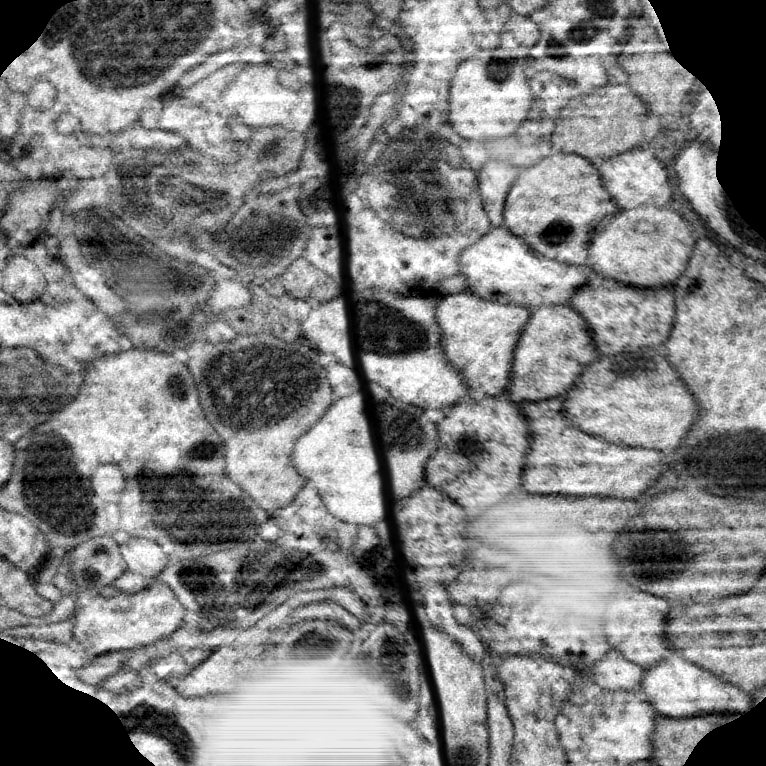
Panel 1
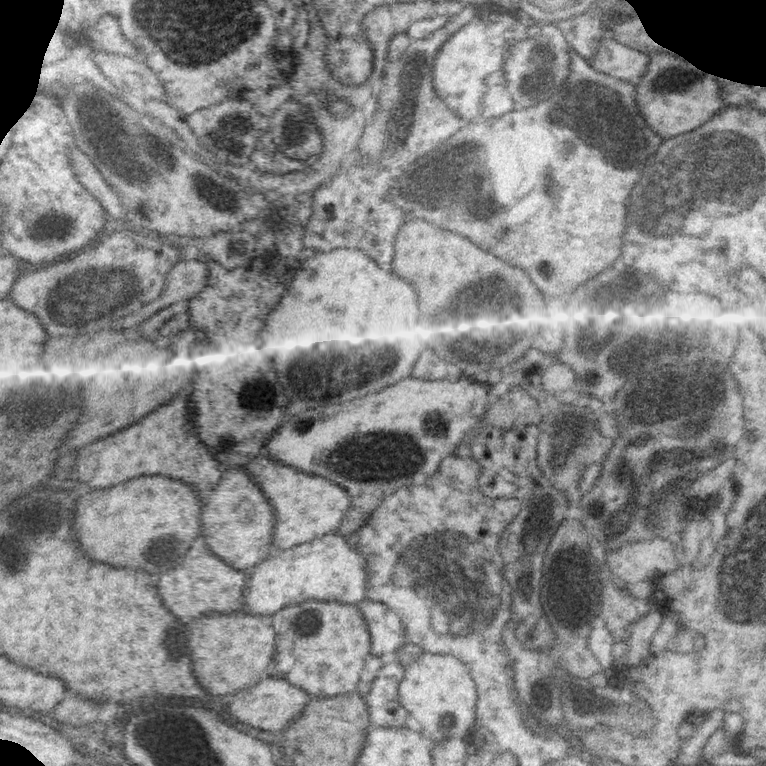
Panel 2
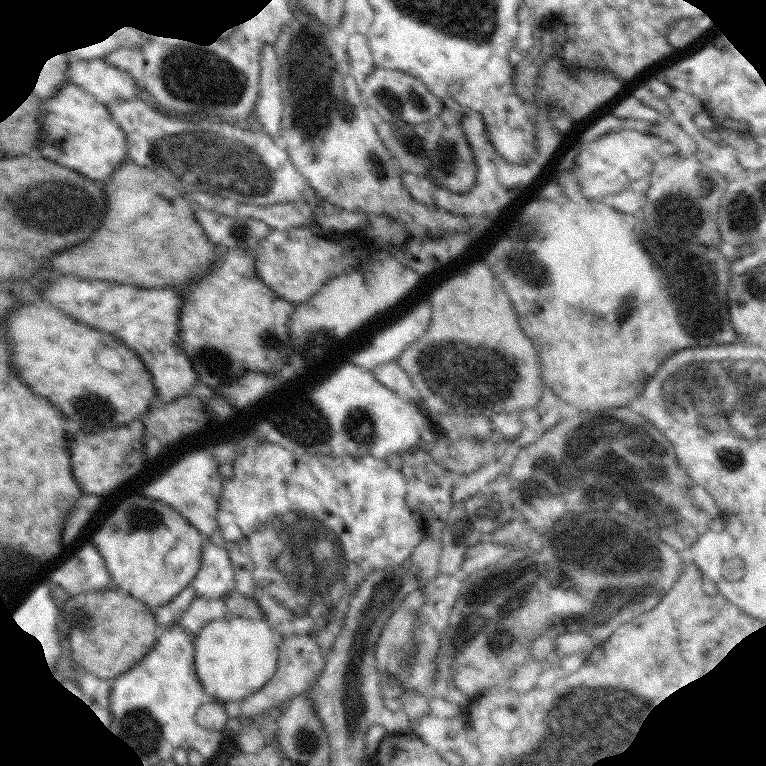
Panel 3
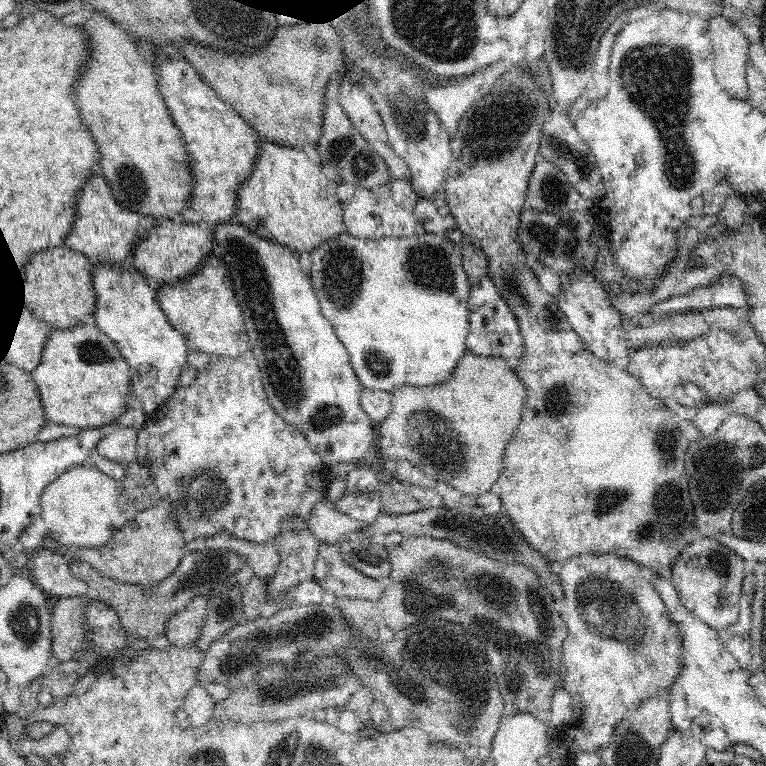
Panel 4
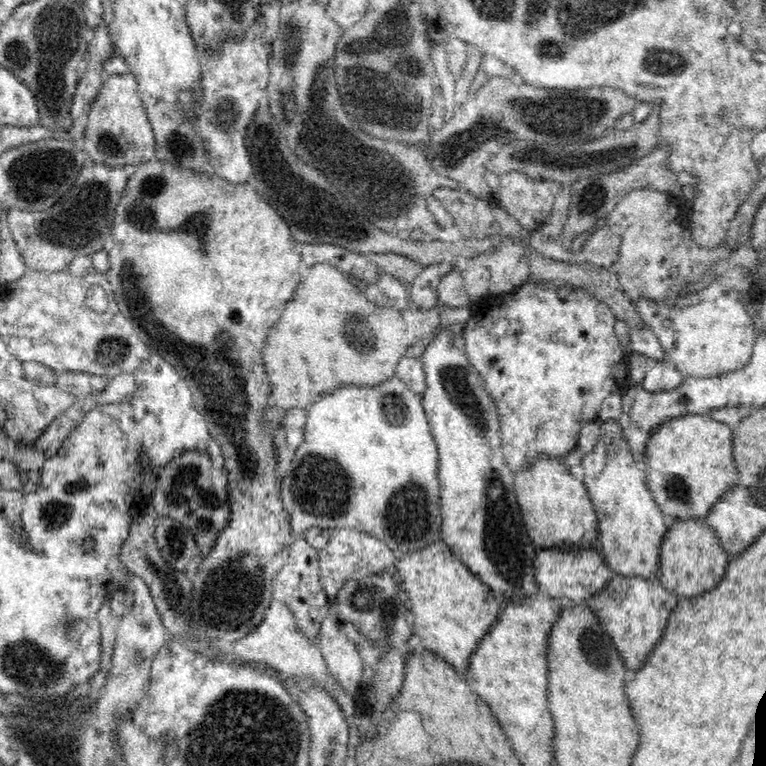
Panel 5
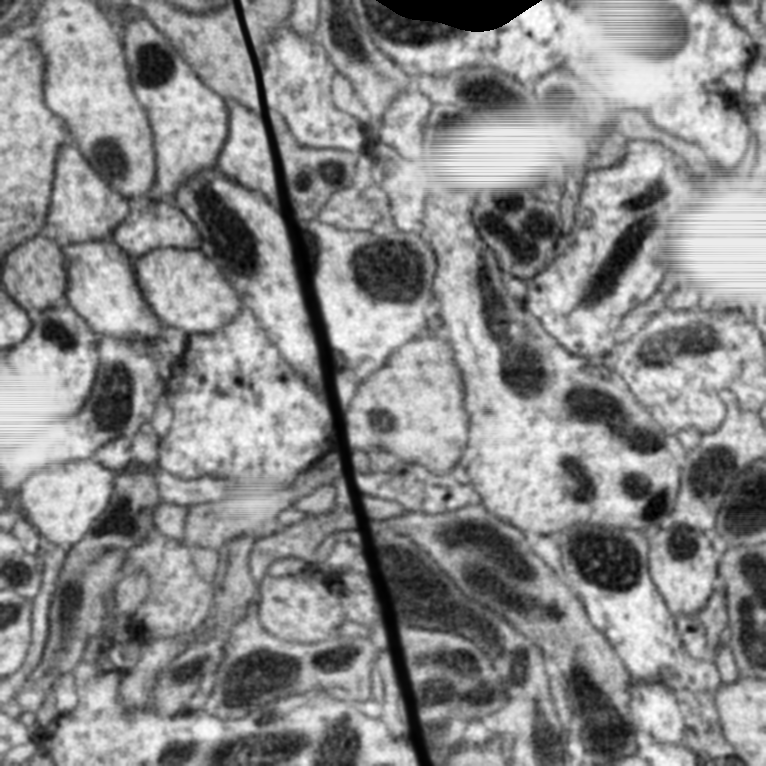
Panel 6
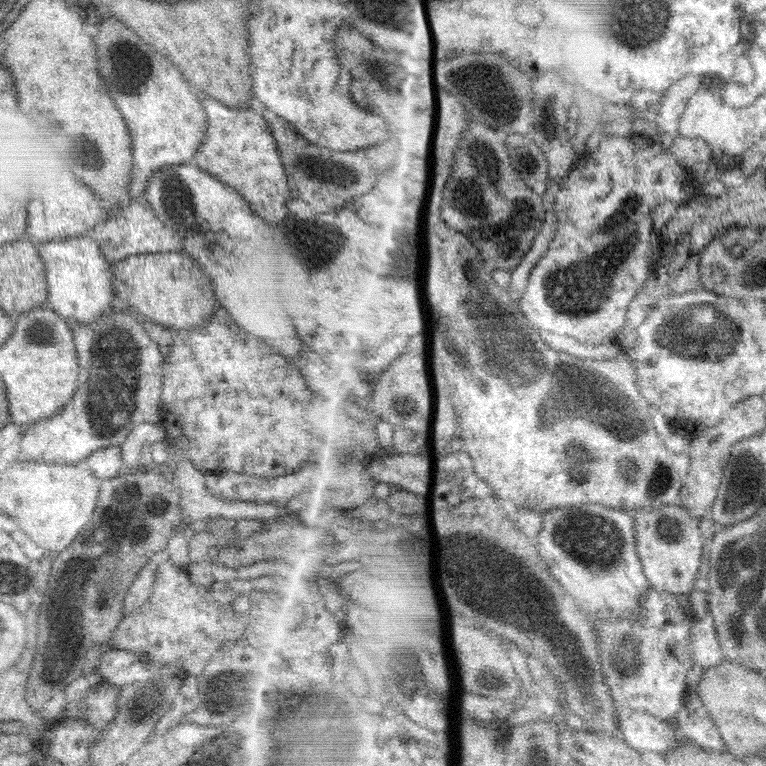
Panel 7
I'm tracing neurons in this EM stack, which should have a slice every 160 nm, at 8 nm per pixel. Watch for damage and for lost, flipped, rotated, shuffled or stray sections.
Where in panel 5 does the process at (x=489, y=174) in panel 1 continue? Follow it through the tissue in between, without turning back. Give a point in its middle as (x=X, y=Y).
(x=661, y=375)

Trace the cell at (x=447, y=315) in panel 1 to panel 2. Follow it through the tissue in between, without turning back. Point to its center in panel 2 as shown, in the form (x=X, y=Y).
(x=306, y=505)

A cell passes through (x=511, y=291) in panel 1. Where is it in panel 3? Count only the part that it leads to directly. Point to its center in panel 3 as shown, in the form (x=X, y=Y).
(x=186, y=477)

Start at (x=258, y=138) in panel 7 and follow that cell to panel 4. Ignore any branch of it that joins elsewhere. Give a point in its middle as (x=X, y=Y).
(x=288, y=199)

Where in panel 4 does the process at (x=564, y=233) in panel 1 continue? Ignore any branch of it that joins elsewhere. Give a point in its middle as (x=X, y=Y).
(x=84, y=382)

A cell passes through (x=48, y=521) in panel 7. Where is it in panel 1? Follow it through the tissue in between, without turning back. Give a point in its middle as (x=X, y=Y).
(x=489, y=98)

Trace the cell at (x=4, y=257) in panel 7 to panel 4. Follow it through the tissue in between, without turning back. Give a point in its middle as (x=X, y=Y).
(x=56, y=285)

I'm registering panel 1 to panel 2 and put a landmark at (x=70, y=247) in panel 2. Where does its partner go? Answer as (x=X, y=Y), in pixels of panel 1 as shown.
(x=559, y=663)

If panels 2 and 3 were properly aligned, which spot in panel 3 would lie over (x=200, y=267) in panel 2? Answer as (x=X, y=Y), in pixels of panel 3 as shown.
(x=314, y=199)

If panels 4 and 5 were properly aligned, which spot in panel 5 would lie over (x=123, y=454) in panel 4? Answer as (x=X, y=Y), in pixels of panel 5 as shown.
(x=652, y=373)

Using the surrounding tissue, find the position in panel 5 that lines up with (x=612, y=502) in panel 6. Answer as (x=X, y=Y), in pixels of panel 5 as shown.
(x=179, y=215)

